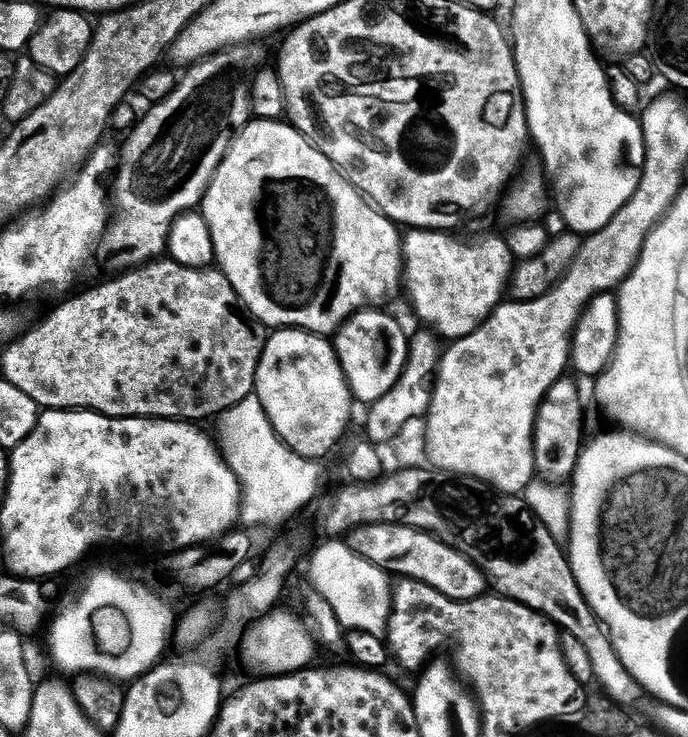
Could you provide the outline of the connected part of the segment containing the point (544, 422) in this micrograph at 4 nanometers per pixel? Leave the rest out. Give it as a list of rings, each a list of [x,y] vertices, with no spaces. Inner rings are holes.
[[[561,378],[550,386],[544,400],[536,410],[536,437],[532,440],[536,449],[536,471],[550,482],[564,482],[576,471],[580,462],[580,453],[585,447],[584,440],[584,400],[580,397],[580,388],[569,378]]]

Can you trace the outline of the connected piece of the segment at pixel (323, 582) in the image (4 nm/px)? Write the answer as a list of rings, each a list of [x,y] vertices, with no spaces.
[[[344,542],[324,544],[314,552],[310,559],[315,591],[330,604],[343,627],[383,637],[388,631],[388,620],[392,617],[394,584],[389,573],[351,552]]]

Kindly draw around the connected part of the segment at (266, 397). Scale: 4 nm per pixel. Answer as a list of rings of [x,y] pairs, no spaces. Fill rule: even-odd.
[[[281,328],[269,335],[258,362],[254,395],[262,402],[262,410],[266,410],[266,418],[270,418],[278,438],[282,438],[282,442],[286,442],[286,446],[290,446],[294,454],[307,460],[320,462],[323,461],[323,456],[330,455],[352,420],[354,397],[336,356],[333,341],[312,332],[304,332],[301,328]]]

